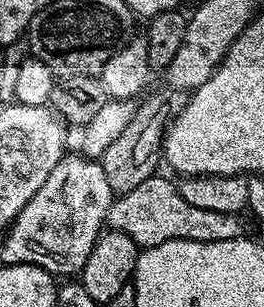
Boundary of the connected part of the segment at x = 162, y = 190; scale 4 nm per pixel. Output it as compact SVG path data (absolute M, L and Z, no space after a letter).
M154 176L142 181L131 192L118 195L107 213L106 225L112 230L125 232L140 248L165 244L169 240L193 240L194 242L216 242L244 237L244 219L229 212L208 212L196 208L181 196L178 185L167 178Z

